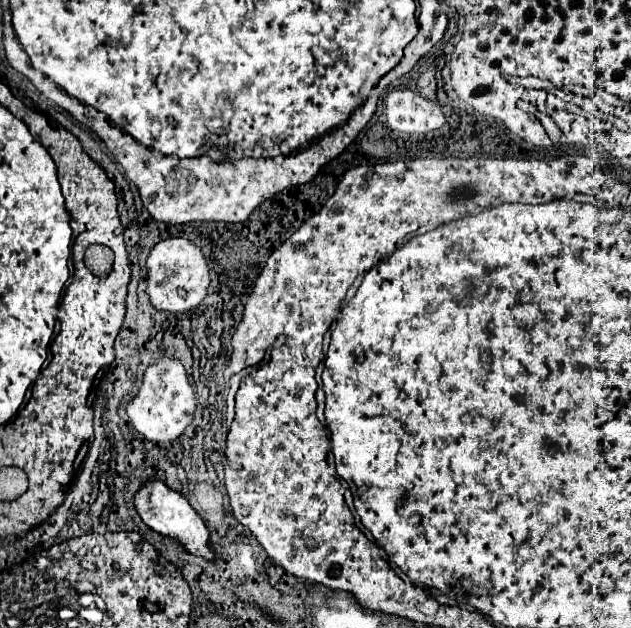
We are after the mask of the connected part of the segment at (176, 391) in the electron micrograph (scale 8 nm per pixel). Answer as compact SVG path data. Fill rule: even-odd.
M161 356L153 366L147 368L139 394L127 406L131 426L151 442L175 440L193 422L196 396L188 378L181 374L181 368L181 360L173 356Z

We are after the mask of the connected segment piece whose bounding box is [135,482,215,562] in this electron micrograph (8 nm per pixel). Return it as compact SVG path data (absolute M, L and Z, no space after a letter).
M147 482L137 494L135 494L135 508L141 516L141 520L161 536L167 536L179 544L183 544L185 552L193 556L201 556L209 562L215 560L215 552L209 542L209 530L205 522L199 518L199 514L191 508L191 504L175 490L167 488L163 482Z

